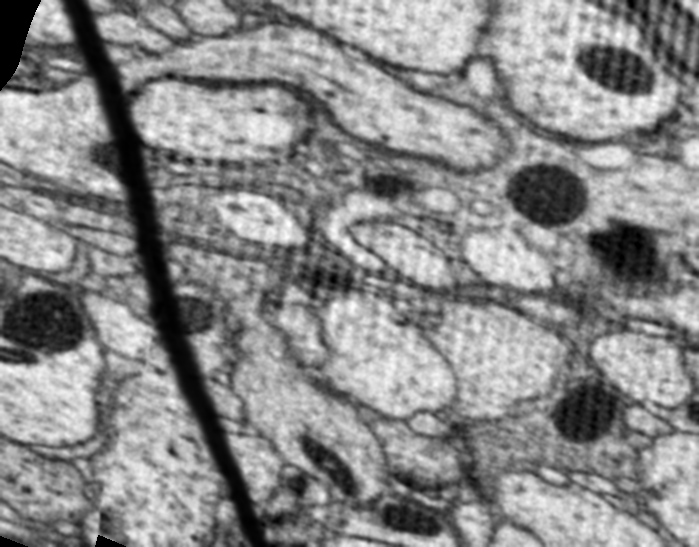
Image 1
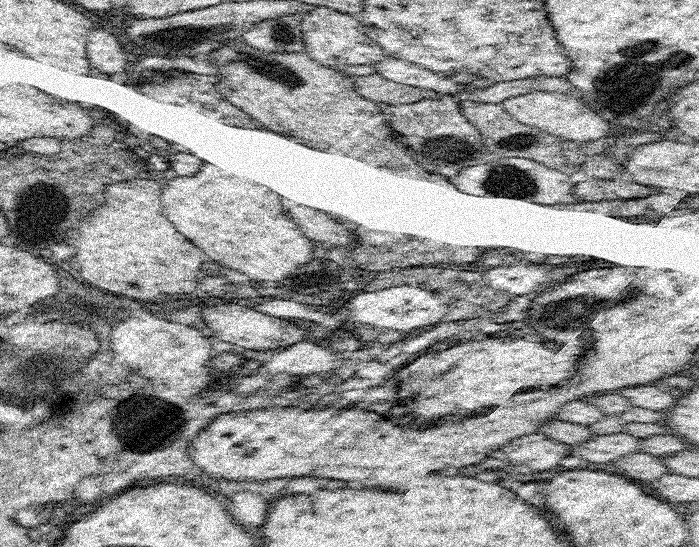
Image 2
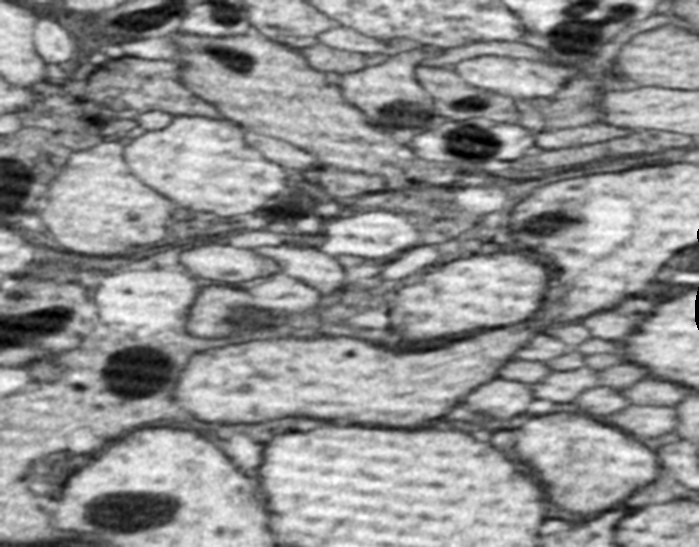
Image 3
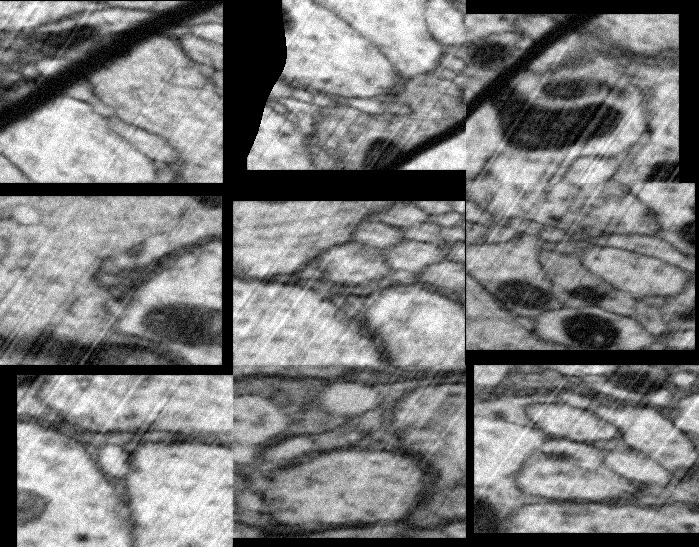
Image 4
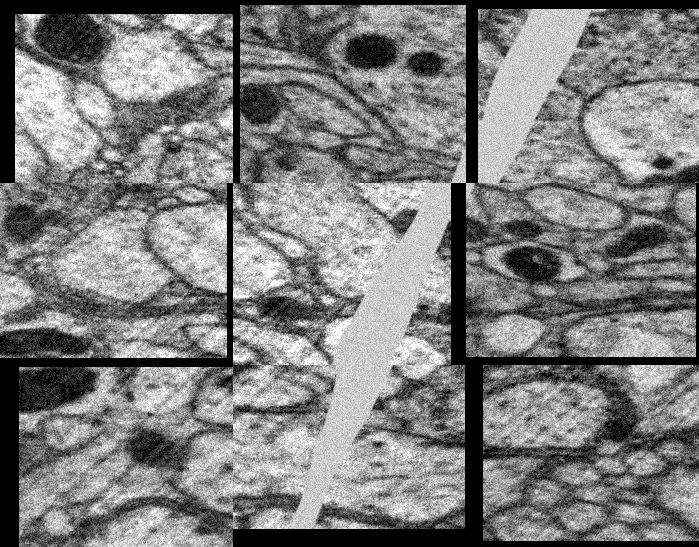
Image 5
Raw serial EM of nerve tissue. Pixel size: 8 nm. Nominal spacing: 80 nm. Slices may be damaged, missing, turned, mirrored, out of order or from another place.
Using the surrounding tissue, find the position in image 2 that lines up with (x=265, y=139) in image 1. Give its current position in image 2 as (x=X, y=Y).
(x=426, y=379)

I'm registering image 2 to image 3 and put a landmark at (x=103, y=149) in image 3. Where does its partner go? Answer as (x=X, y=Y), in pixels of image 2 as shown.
(x=138, y=185)

